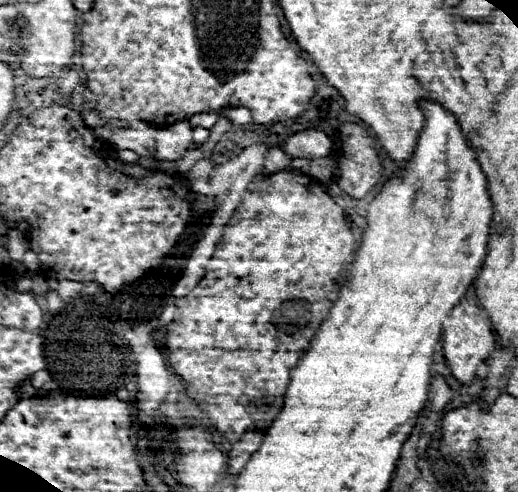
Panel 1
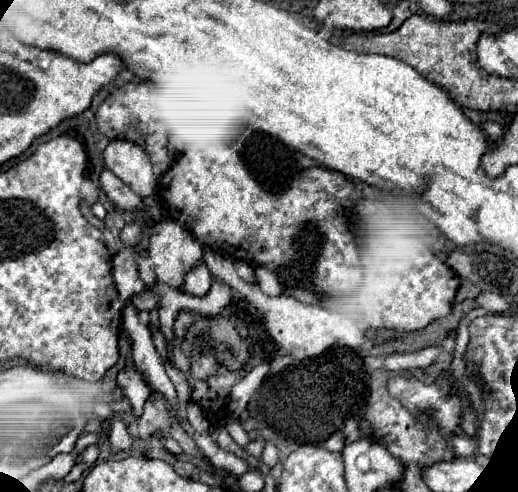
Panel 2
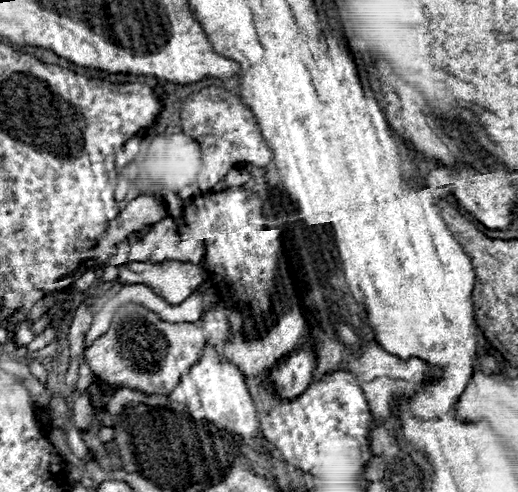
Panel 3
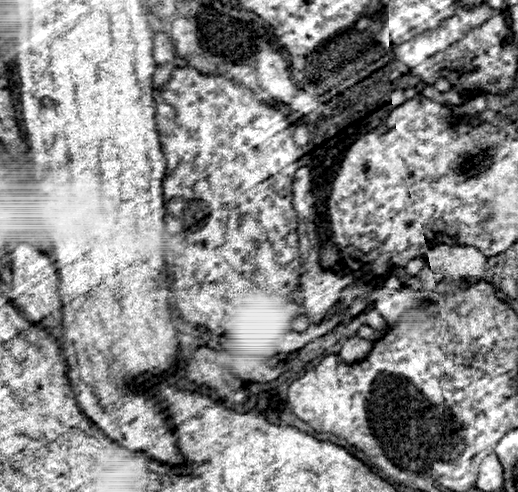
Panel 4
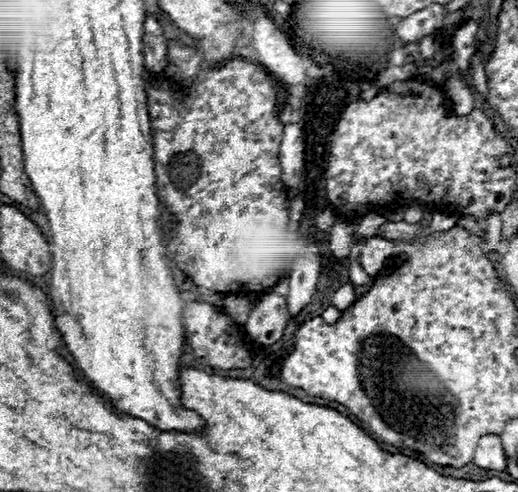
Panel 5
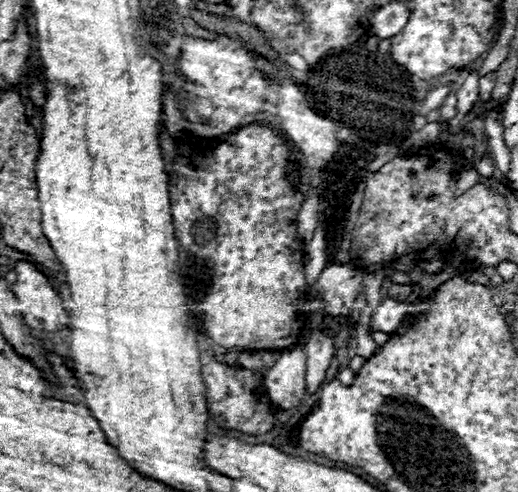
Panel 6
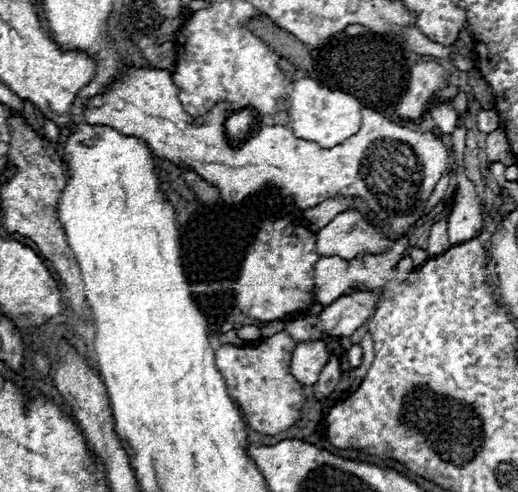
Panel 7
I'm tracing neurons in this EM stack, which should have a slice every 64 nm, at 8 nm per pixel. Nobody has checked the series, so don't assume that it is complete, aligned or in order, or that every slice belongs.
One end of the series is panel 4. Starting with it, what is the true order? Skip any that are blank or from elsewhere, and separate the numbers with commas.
4, 1, 5, 6, 2, 3, 7

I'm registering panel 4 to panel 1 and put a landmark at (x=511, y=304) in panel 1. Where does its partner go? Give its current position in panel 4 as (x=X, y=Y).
(x=15, y=342)

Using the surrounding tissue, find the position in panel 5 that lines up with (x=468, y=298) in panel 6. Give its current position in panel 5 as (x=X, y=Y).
(x=449, y=238)

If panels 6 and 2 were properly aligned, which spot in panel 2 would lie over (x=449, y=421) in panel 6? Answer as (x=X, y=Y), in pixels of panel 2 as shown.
(x=2, y=270)

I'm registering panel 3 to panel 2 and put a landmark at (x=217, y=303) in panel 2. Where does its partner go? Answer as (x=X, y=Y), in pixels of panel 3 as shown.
(x=175, y=316)

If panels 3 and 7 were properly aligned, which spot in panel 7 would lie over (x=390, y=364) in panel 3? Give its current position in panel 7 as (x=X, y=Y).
(x=146, y=126)

